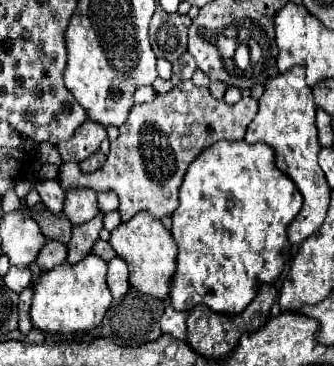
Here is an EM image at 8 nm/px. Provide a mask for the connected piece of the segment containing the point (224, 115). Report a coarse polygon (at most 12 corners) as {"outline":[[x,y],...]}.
{"outline":[[185,81],[133,105],[101,169],[67,187],[113,189],[121,221],[175,211],[189,163],[243,139],[255,97],[227,105]]}

